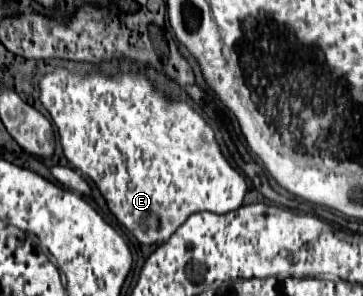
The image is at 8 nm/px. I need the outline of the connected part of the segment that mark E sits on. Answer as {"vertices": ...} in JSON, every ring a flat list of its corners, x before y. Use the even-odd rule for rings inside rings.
{"vertices":[[58,67,40,79,40,101,58,127,66,159,98,185,110,211,140,243,154,245,168,241,192,213,228,213,242,205,247,192,246,177,224,159,213,126,186,103,168,103,144,71,119,70,116,77,104,77,100,73,82,77],[154,137,156,143,162,139,162,147,154,147],[164,139,170,141,168,147,164,147]]}

